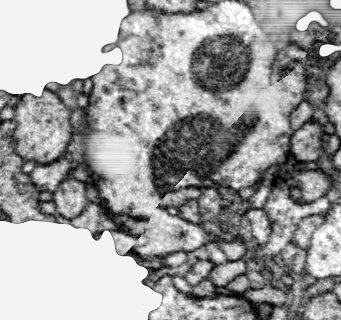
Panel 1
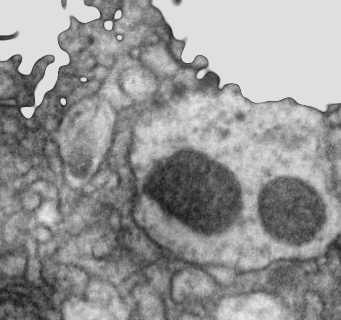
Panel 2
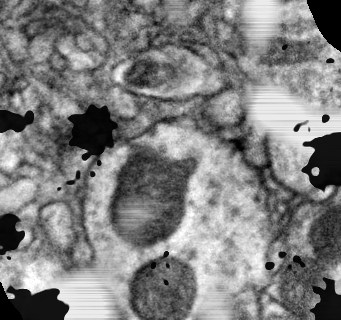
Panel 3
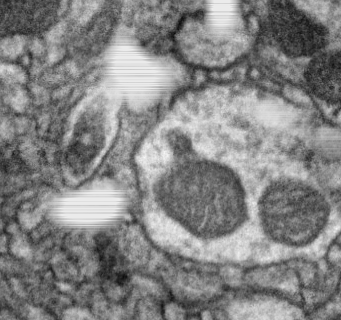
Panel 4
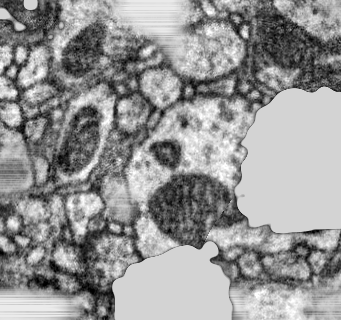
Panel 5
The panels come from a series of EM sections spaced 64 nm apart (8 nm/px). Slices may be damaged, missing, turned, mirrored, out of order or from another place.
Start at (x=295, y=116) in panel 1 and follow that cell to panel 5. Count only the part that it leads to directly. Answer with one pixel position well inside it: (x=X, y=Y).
(x=250, y=265)

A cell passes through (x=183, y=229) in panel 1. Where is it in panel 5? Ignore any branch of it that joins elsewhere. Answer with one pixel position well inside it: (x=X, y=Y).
(x=91, y=116)

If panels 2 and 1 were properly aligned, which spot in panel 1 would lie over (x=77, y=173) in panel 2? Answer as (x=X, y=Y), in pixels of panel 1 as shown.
(x=185, y=240)

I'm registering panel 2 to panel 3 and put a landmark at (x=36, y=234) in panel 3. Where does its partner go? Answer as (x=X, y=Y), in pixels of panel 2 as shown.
(x=195, y=311)

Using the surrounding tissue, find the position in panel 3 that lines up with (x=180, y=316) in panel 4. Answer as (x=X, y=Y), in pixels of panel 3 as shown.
(x=27, y=221)

